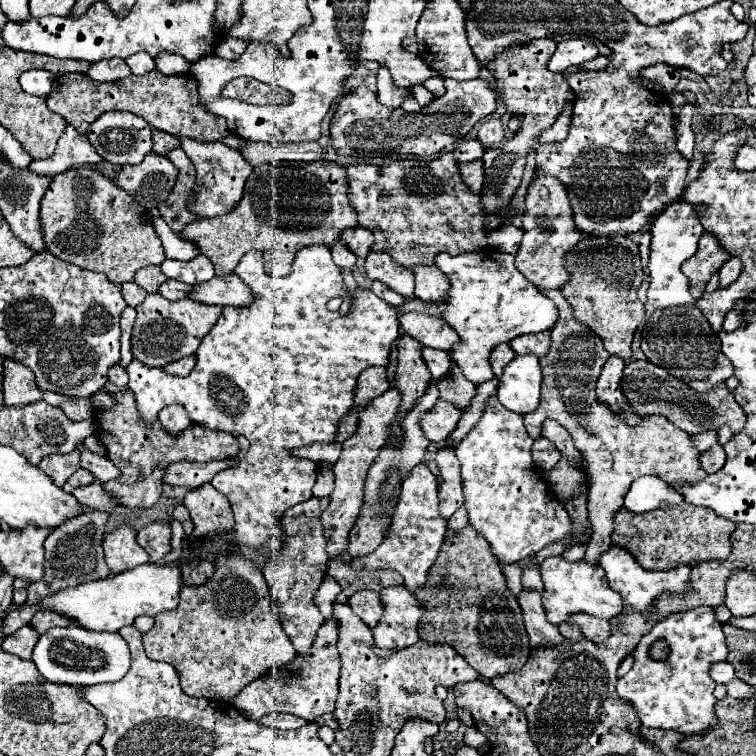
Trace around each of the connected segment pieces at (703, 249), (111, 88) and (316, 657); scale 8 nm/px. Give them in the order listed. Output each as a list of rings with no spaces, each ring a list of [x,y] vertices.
[[[704,232],[698,252],[682,264],[684,274],[690,280],[690,294],[694,298],[700,298],[704,294],[706,282],[710,280],[714,270],[718,270],[728,258],[730,254],[718,244],[718,240],[714,240],[708,232]]]
[[[152,70],[144,76],[132,74],[124,80],[102,84],[102,82],[90,80],[90,76],[80,72],[66,72],[62,76],[56,76],[52,84],[52,92],[46,98],[46,104],[50,110],[60,114],[68,124],[72,124],[82,134],[88,132],[88,126],[98,116],[110,110],[128,110],[132,114],[138,114],[152,128],[164,130],[178,138],[192,138],[198,142],[216,142],[230,134],[224,118],[214,116],[212,112],[206,112],[206,108],[198,104],[198,84],[188,74],[164,76],[162,72]]]
[[[330,618],[320,626],[318,636],[314,638],[314,648],[308,658],[296,656],[280,670],[274,670],[268,676],[250,682],[240,690],[238,696],[232,698],[232,704],[250,720],[258,720],[270,712],[288,712],[312,722],[326,712],[334,712],[340,676],[340,656],[336,650],[336,640],[338,624],[334,618]]]

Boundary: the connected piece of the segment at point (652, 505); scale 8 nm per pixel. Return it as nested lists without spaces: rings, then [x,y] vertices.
[[[658,478],[634,480],[624,496],[624,508],[632,512],[652,512],[662,504],[682,504],[684,498],[668,482]]]

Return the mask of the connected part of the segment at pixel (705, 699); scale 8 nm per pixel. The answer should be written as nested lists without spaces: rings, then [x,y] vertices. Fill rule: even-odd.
[[[696,606],[686,612],[666,616],[642,636],[632,656],[634,666],[628,674],[618,678],[616,690],[618,696],[636,710],[642,726],[678,730],[690,736],[706,732],[718,724],[714,714],[714,706],[718,702],[714,698],[716,682],[710,676],[710,668],[716,662],[726,662],[728,646],[714,608]],[[656,638],[664,638],[670,646],[670,656],[664,662],[656,662],[648,656],[648,648]]]

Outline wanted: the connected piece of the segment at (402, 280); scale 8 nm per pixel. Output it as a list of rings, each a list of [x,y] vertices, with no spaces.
[[[370,252],[364,268],[368,278],[384,282],[388,288],[406,298],[414,296],[414,274],[408,268],[396,264],[386,252]]]

